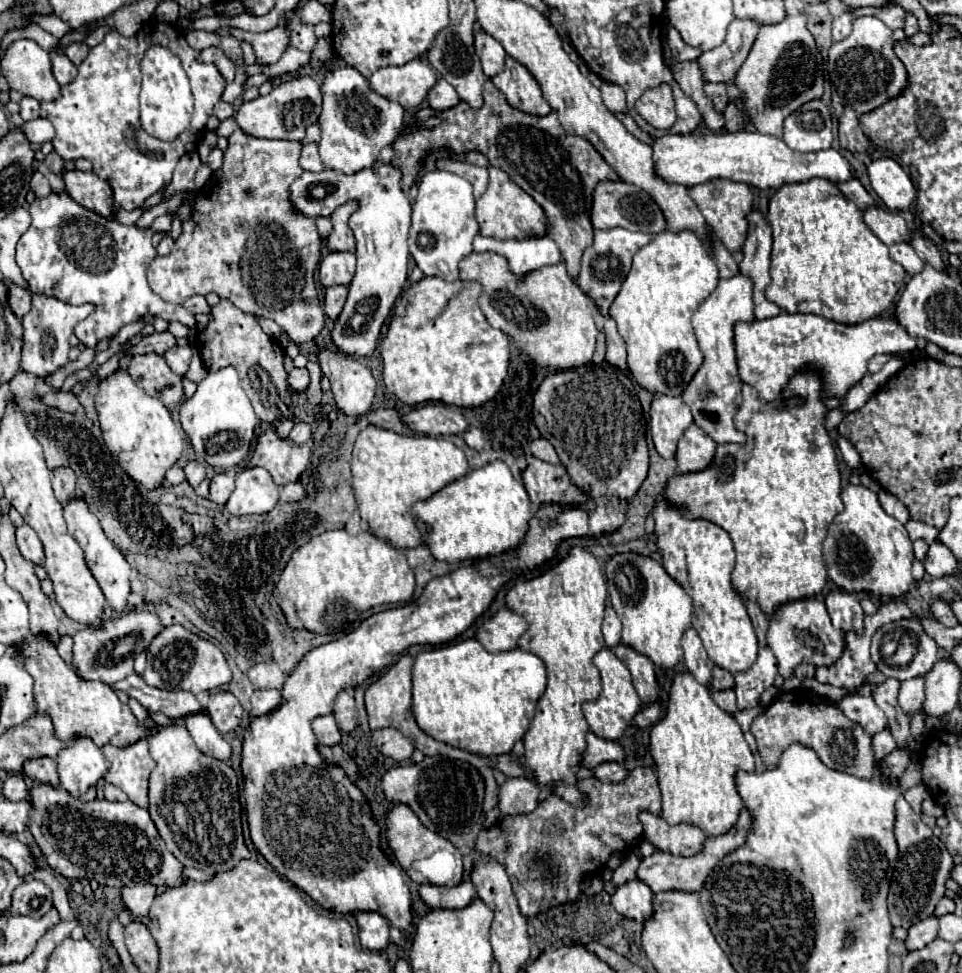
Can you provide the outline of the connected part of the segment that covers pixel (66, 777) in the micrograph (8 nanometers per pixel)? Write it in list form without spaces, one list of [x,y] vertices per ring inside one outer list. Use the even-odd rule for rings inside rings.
[[[79,737],[73,745],[59,751],[57,757],[61,787],[69,795],[85,793],[89,787],[95,787],[109,771],[109,763],[103,757],[103,751],[87,737]]]

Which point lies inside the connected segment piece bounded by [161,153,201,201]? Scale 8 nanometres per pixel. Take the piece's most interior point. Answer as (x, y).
(184, 173)

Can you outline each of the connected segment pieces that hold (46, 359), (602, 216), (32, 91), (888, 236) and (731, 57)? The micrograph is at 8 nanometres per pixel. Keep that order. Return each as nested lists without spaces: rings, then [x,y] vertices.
[[[33,293],[33,307],[23,317],[25,345],[23,345],[21,369],[27,373],[33,373],[37,377],[47,377],[47,375],[53,375],[57,369],[65,367],[69,363],[67,353],[69,353],[69,337],[73,333],[73,327],[79,321],[83,321],[85,317],[89,317],[93,311],[95,311],[95,305],[89,305],[89,303],[87,305],[69,305],[59,299]]]
[[[601,181],[593,195],[593,209],[591,209],[591,223],[595,229],[613,229],[625,227],[629,231],[643,231],[657,235],[665,229],[665,217],[659,205],[639,187],[629,185],[625,181]]]
[[[31,39],[13,41],[7,47],[1,73],[11,89],[37,101],[55,101],[61,95],[61,87],[51,73],[49,53]]]
[[[871,207],[871,209],[863,211],[863,217],[865,217],[865,223],[869,225],[869,229],[885,245],[911,241],[911,231],[909,231],[905,219],[901,217],[901,213],[893,213],[893,211],[881,209],[881,207]]]
[[[735,19],[729,25],[727,39],[721,47],[703,51],[695,61],[699,63],[705,81],[709,83],[727,83],[735,79],[735,73],[747,59],[751,45],[757,37],[759,23],[751,19]]]

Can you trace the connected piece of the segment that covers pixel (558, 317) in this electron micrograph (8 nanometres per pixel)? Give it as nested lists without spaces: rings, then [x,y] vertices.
[[[471,253],[461,261],[459,269],[463,281],[477,281],[483,285],[479,305],[489,325],[509,335],[519,345],[519,349],[527,353],[537,365],[551,367],[551,369],[571,369],[571,367],[583,367],[591,363],[591,355],[595,351],[595,337],[599,331],[595,327],[587,297],[569,279],[563,261],[559,265],[541,267],[531,275],[515,275],[499,253]]]

